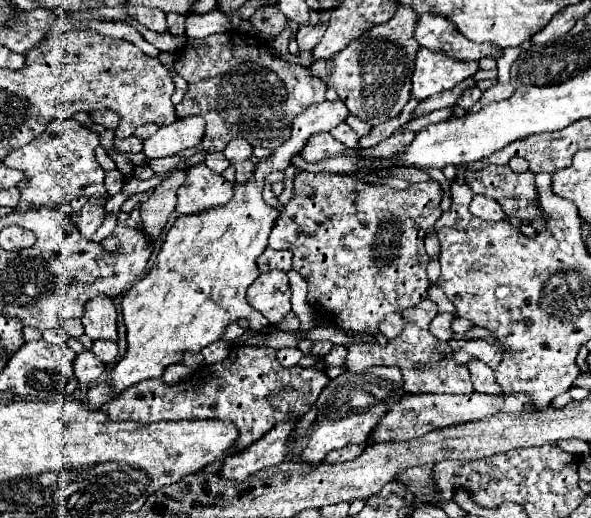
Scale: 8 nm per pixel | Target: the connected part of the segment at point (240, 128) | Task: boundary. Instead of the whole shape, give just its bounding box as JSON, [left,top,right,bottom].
[149,35,327,177]

